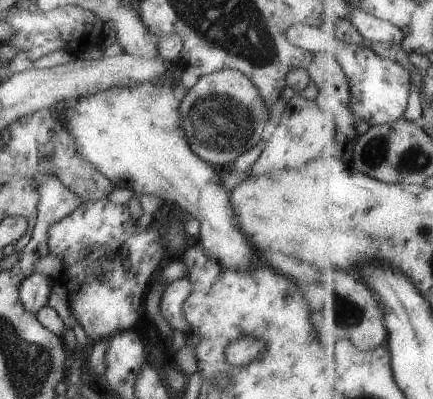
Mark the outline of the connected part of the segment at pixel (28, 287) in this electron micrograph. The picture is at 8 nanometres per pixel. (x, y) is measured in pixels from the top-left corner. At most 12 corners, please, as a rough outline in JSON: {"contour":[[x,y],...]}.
{"contour":[[43,273],[20,286],[24,309],[37,314],[47,306],[56,281]]}

